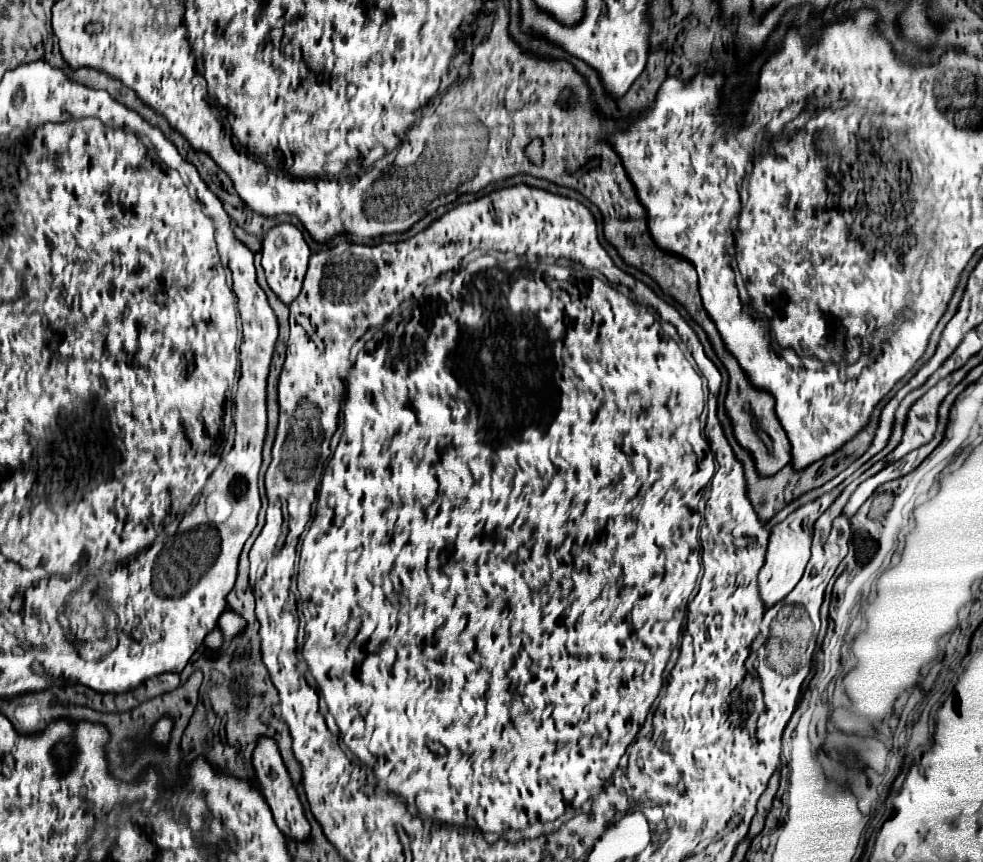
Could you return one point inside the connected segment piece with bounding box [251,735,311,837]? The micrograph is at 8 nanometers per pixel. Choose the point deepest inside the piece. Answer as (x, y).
(275, 783)

